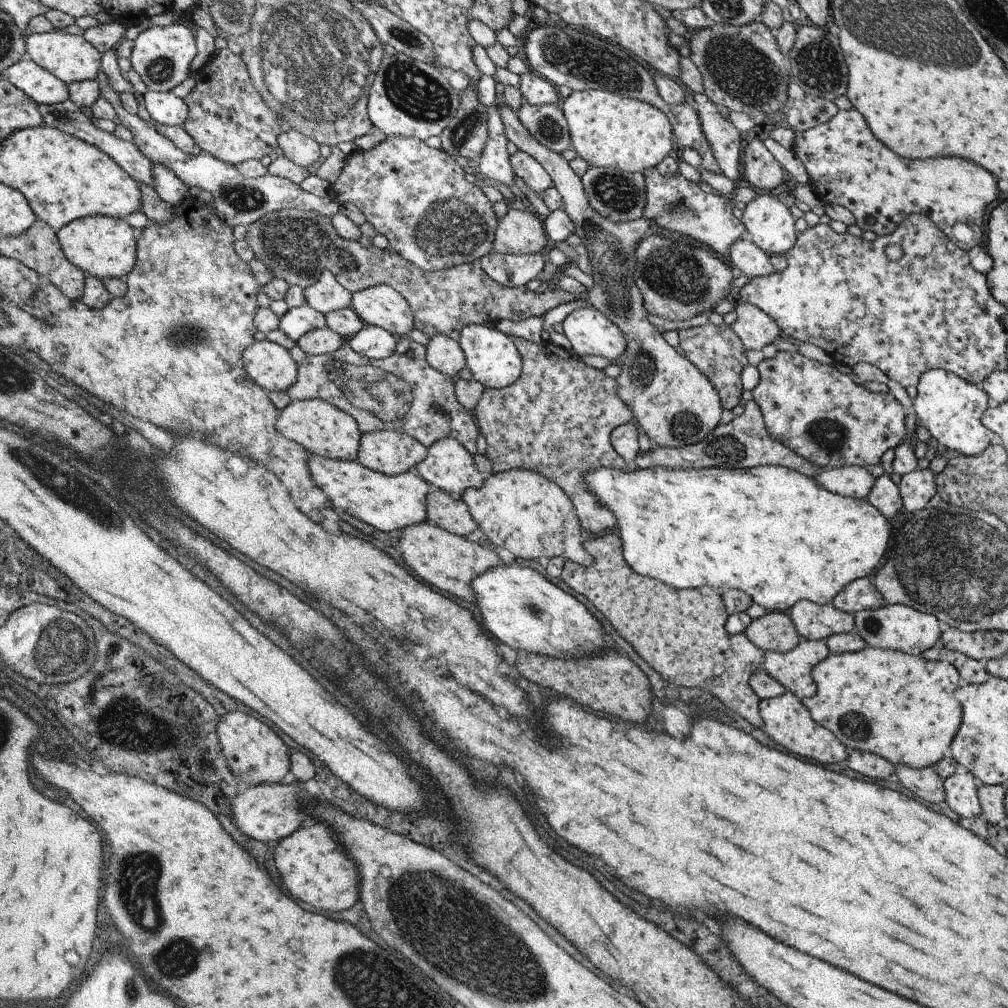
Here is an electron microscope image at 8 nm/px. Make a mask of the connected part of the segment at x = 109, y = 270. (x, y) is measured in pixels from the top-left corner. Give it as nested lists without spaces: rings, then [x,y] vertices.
[[[96,215],[68,223],[58,233],[59,243],[67,259],[89,275],[103,281],[128,276],[135,267],[136,236],[128,220]]]

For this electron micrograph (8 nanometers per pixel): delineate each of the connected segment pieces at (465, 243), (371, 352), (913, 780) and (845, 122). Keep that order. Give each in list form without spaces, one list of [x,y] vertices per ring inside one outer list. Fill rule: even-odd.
[[[388,137],[384,142],[378,144],[374,148],[369,150],[360,150],[356,148],[356,150],[347,155],[340,176],[338,176],[336,182],[331,183],[329,196],[339,205],[348,204],[348,202],[354,204],[354,206],[366,216],[366,220],[374,226],[376,232],[386,236],[390,243],[390,250],[397,252],[400,256],[403,256],[406,260],[415,264],[418,268],[421,268],[423,271],[449,269],[466,263],[478,262],[480,259],[484,258],[484,256],[493,253],[493,242],[497,224],[499,223],[499,220],[496,219],[496,215],[492,210],[492,203],[481,189],[481,184],[470,183],[466,177],[464,177],[468,170],[469,169],[460,166],[460,164],[452,158],[452,155],[449,155],[444,149],[430,147],[420,139],[415,139],[414,137]]]
[[[366,324],[348,343],[358,354],[369,359],[385,359],[395,351],[397,342],[398,338],[387,330]]]
[[[895,765],[896,778],[900,784],[910,790],[916,798],[922,798],[932,804],[945,801],[943,778],[932,767],[915,769],[908,765]]]
[[[854,108],[839,110],[828,122],[794,133],[793,153],[804,163],[809,174],[808,183],[822,204],[840,204],[848,208],[863,231],[872,230],[878,237],[884,236],[890,234],[908,215],[920,213],[929,216],[936,226],[950,236],[954,224],[968,220],[968,226],[974,232],[970,246],[982,244],[986,208],[998,198],[1000,191],[995,176],[979,164],[960,157],[907,159],[898,156],[873,135],[863,114]]]

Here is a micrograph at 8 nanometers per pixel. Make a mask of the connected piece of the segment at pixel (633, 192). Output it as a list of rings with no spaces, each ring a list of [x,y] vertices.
[[[589,167],[581,177],[590,206],[613,223],[633,221],[643,216],[646,208],[646,185],[642,173],[629,173],[614,167]]]

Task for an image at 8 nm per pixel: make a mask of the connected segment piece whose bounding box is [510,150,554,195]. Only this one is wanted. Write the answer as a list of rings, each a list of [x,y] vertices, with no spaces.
[[[516,151],[510,154],[510,162],[512,170],[522,178],[526,186],[537,194],[543,193],[553,186],[552,177],[547,170],[532,155],[526,154],[524,151]]]

